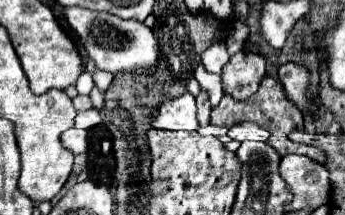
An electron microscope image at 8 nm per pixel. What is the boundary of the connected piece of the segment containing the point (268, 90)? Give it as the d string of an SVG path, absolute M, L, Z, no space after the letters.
M265 77L265 79L261 81L261 87L259 87L259 91L257 91L253 97L249 97L249 99L245 99L245 101L235 101L233 97L227 95L227 97L221 99L219 107L215 107L215 109L211 111L211 123L213 123L213 125L231 127L231 125L243 123L243 121L253 121L253 123L257 123L257 125L269 129L269 131L271 131L269 143L271 143L271 145L277 149L277 153L281 153L281 155L297 153L297 155L307 155L307 157L311 157L311 159L317 161L317 163L323 163L323 161L325 161L325 153L323 153L321 149L311 147L311 145L301 145L301 143L289 141L289 137L287 137L289 131L293 131L293 129L297 129L297 127L303 127L303 115L301 115L301 111L285 97L283 85L281 85L279 81L275 81L275 79L271 79L271 77Z

